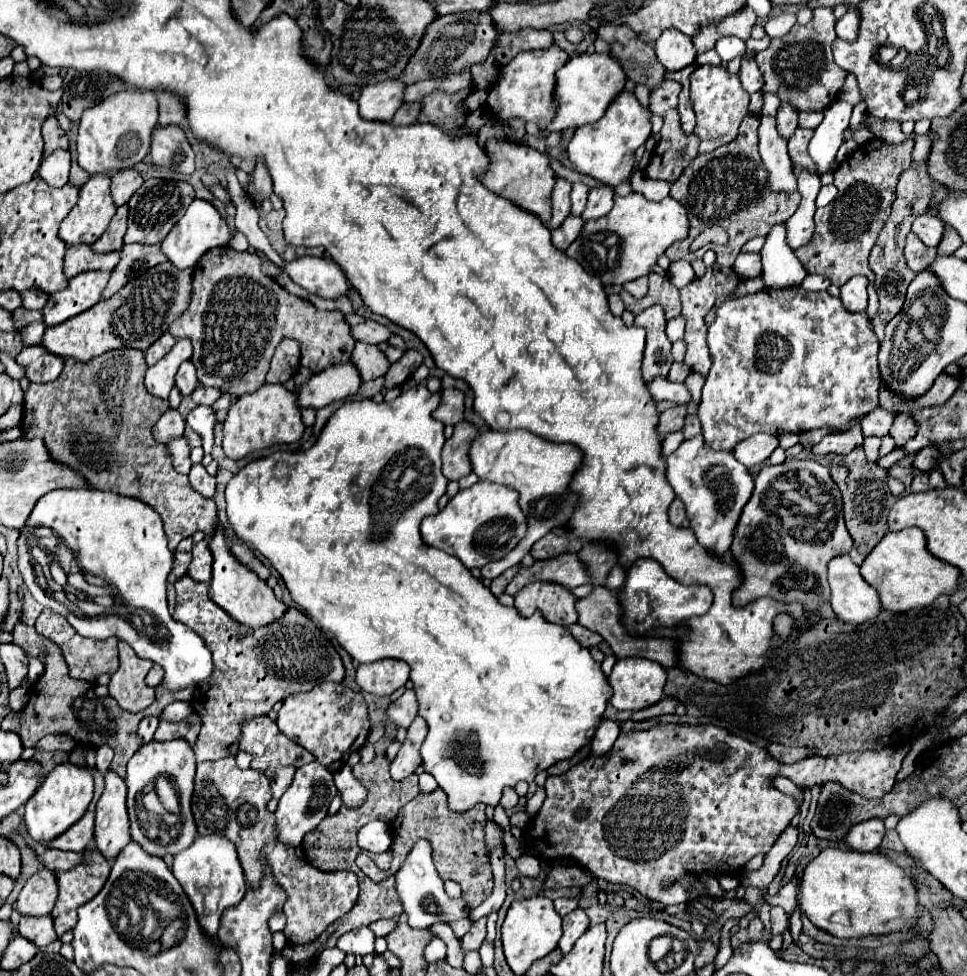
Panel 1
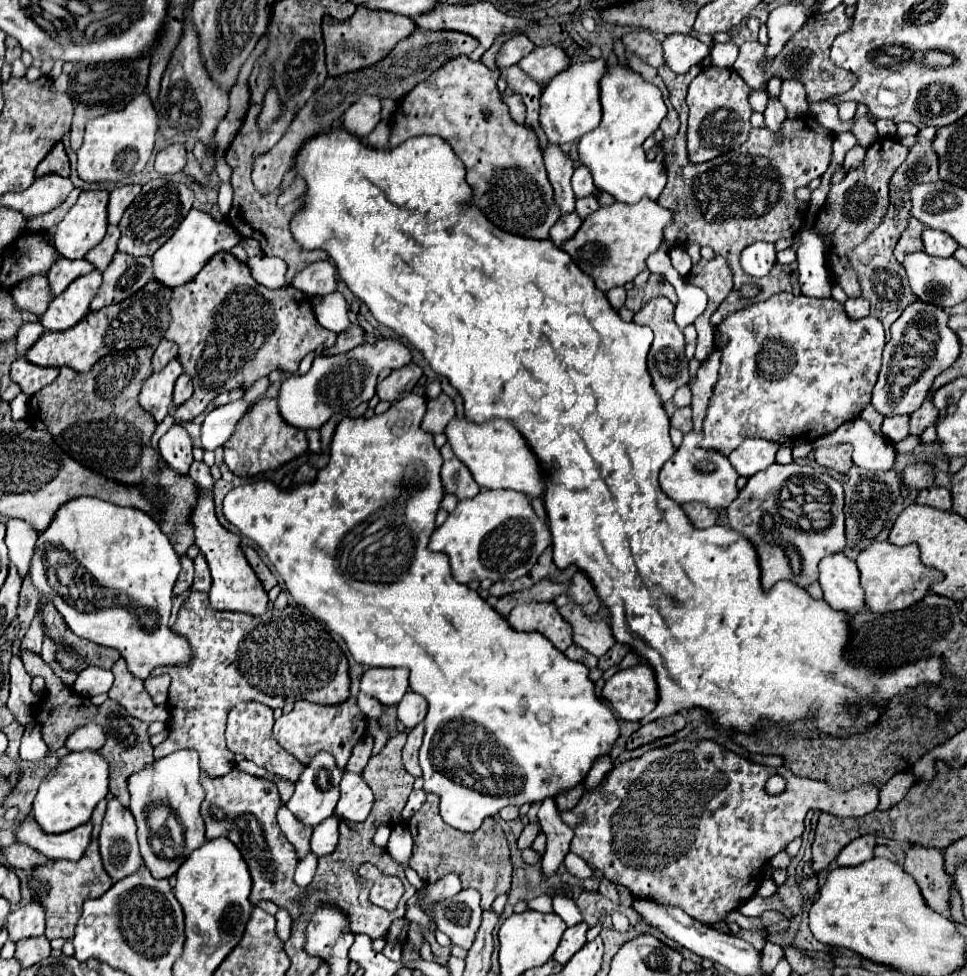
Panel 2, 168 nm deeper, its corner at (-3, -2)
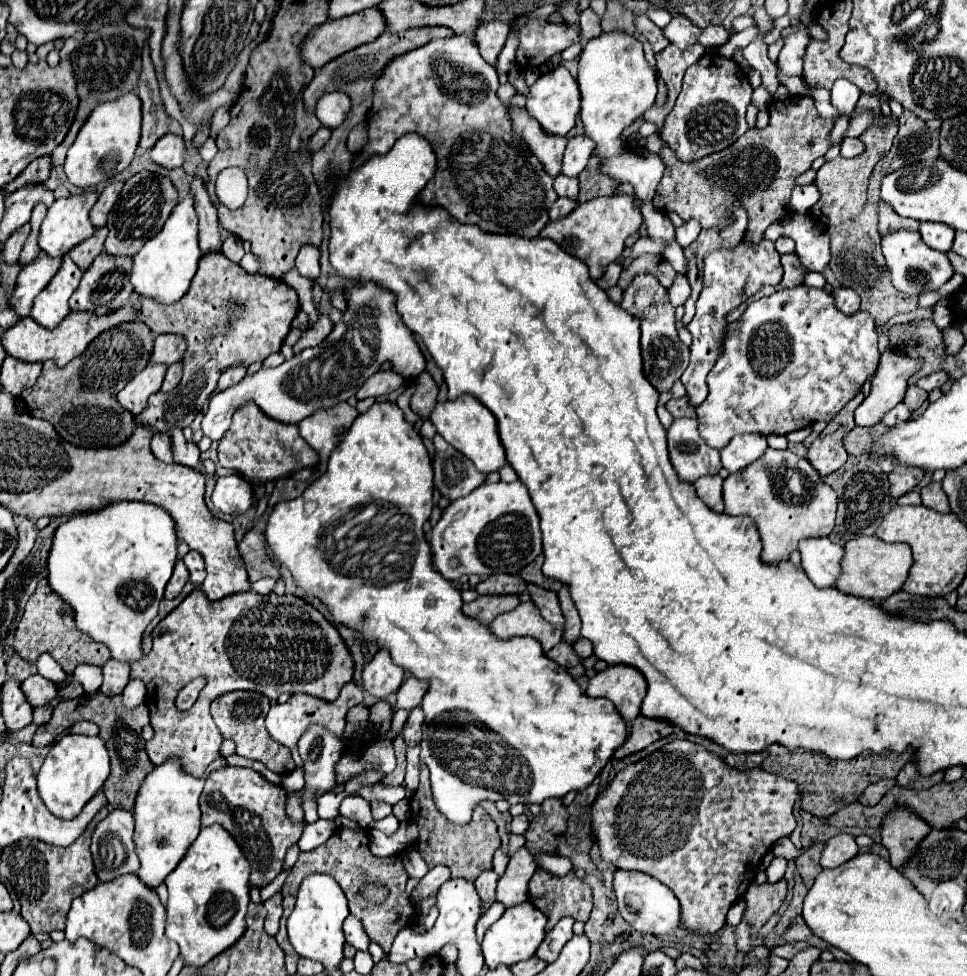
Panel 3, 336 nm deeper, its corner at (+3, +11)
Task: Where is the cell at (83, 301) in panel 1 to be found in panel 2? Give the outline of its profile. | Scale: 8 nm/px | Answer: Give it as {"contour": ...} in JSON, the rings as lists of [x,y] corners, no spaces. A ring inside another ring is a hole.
{"contour":[[[91,271],[83,277],[77,277],[61,295],[53,299],[45,315],[41,317],[41,325],[47,331],[63,331],[79,323],[87,313],[97,289],[101,287],[101,273]]]}

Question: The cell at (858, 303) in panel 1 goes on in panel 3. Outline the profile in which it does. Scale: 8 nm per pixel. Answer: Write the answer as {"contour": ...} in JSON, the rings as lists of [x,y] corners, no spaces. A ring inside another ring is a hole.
{"contour":[[[837,288],[835,290],[835,306],[851,316],[855,312],[859,312],[859,296],[855,296],[855,292],[851,292],[851,288]]]}

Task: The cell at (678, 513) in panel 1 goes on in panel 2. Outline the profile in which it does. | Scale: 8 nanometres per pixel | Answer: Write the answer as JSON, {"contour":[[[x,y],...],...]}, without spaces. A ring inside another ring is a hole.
{"contour":[[[685,503],[683,509],[693,527],[711,527],[717,523],[719,517],[719,513],[709,513],[709,509],[705,509],[705,505],[701,503]]]}

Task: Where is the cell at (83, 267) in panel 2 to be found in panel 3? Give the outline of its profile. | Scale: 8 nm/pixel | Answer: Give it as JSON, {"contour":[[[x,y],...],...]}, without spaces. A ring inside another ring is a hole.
{"contour":[[[43,256],[39,260],[29,262],[17,276],[17,284],[13,288],[13,294],[7,302],[7,306],[19,316],[25,318],[31,312],[33,298],[49,284],[49,280],[55,276],[59,270],[61,258],[49,258]]]}

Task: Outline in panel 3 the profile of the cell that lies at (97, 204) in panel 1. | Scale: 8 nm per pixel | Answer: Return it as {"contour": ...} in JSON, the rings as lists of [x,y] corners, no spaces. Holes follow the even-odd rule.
{"contour":[[[95,192],[55,200],[41,224],[39,248],[51,258],[61,258],[79,242],[91,238],[95,228],[89,222],[89,210],[95,200]]]}

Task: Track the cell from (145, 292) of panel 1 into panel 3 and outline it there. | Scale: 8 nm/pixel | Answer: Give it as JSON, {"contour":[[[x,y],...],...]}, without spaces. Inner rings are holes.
{"contour":[[[131,306],[121,308],[119,312],[113,312],[113,316],[87,316],[87,312],[71,312],[53,330],[47,330],[41,324],[35,324],[31,318],[21,318],[15,326],[3,332],[1,344],[5,352],[17,360],[23,360],[23,362],[55,360],[55,364],[63,368],[87,348],[87,344],[97,336],[97,332],[103,332],[105,328],[113,328],[115,324],[121,324],[127,320],[135,320],[135,310]]]}

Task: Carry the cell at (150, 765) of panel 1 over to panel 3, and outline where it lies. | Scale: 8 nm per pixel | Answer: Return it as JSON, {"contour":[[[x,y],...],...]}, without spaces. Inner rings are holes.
{"contour":[[[169,760],[163,766],[157,766],[143,788],[139,790],[135,802],[135,849],[141,862],[137,876],[149,888],[157,888],[165,882],[165,878],[177,868],[177,864],[187,854],[189,846],[195,842],[201,830],[201,810],[199,810],[199,794],[203,790],[203,782],[185,774],[179,760]]]}

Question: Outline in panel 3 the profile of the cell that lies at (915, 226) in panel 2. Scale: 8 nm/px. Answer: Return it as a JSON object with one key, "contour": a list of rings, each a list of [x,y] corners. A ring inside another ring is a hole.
{"contour":[[[879,202],[877,210],[879,210],[879,226],[877,228],[879,228],[881,236],[885,236],[885,232],[895,232],[899,228],[911,228],[911,230],[919,228],[917,220],[903,220],[893,208],[889,208],[887,202]]]}

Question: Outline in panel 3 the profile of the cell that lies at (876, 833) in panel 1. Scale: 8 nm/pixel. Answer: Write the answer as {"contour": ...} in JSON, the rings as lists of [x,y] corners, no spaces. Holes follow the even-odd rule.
{"contour":[[[837,834],[833,836],[827,844],[825,844],[825,850],[821,854],[821,868],[837,868],[841,866],[843,862],[851,860],[853,856],[857,856],[859,848],[855,844],[855,838],[849,836],[849,834]]]}

